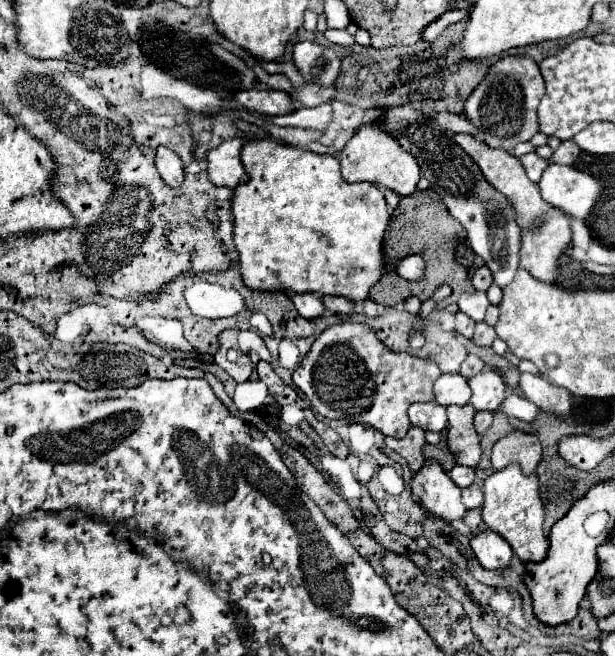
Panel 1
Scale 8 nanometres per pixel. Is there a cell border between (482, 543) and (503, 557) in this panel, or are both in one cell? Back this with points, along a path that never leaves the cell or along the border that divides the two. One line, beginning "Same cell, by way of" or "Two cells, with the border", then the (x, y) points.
Same cell, by way of (495, 547)

